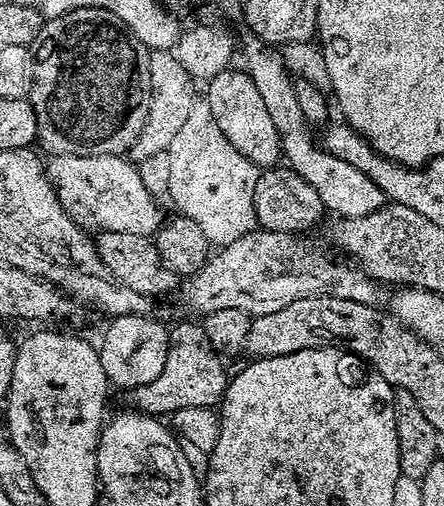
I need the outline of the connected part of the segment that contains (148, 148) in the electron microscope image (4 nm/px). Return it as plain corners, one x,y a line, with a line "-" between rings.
155,50
149,58
149,78
151,79
151,105
149,118
145,118
145,126
141,126
141,134
131,148
129,156
138,162
145,158
153,158
153,154
166,152
168,146
177,138
181,125
189,119
189,110
193,110
197,99
196,81
192,80
189,70
181,66
174,51

